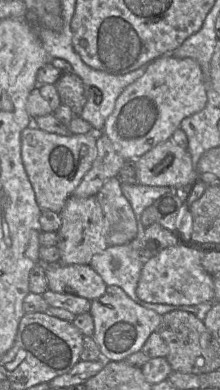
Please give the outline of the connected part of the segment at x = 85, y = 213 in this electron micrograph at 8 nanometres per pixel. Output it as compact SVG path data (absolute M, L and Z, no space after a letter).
M71 195L60 212L61 226L57 247L60 251L60 262L66 265L90 265L95 254L103 252L109 245L106 239L106 220L96 196L80 198Z

